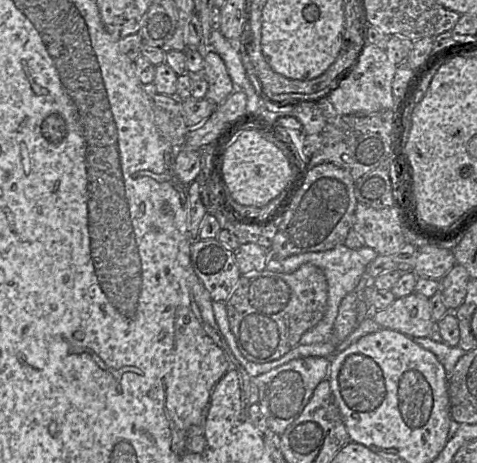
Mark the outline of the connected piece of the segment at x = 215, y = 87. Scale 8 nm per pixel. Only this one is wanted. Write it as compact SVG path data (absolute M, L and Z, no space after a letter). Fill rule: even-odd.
M209 52L203 60L203 73L208 82L205 99L215 105L221 104L234 92L234 84L220 56Z

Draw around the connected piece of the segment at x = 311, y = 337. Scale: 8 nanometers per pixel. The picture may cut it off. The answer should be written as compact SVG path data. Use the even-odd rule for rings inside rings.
M342 244L330 250L295 254L283 260L278 260L283 267L283 273L292 273L301 265L310 263L319 267L323 271L327 280L328 297L324 316L313 328L302 335L299 341L300 345L320 343L331 337L333 325L342 299L354 290L361 276L365 272L366 266L378 255L379 254L374 249L367 246L351 249Z

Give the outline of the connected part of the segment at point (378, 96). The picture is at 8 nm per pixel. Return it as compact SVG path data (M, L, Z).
M368 44L354 71L331 93L329 100L340 114L365 116L384 110L393 110L392 83L397 65L392 63L384 48Z

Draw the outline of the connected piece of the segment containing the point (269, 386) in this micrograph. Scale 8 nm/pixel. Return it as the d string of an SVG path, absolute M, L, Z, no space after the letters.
M305 357L292 360L257 377L251 377L258 388L257 404L266 420L268 431L282 435L302 413L317 385L327 378L330 357Z

